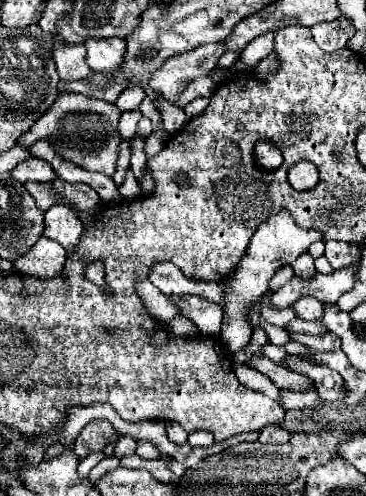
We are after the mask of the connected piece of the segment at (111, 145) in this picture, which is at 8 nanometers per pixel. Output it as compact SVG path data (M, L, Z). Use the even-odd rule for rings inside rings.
M59 93L59 97L47 109L47 113L41 119L37 119L31 125L31 129L17 139L17 145L29 147L39 139L47 139L55 147L55 153L61 159L71 161L81 169L99 171L99 173L113 177L115 163L119 157L119 143L123 141L117 129L119 117L121 117L119 107L103 99L87 99L83 95Z

